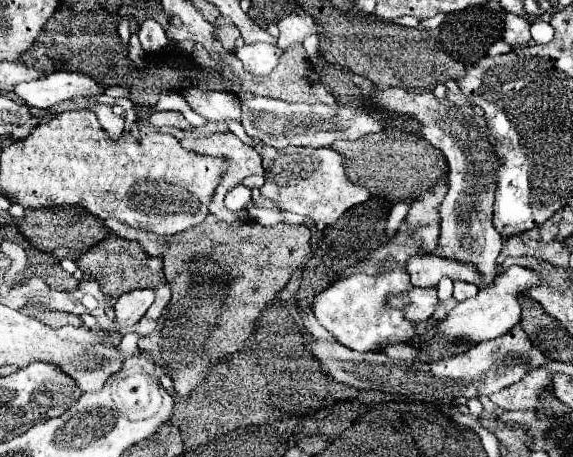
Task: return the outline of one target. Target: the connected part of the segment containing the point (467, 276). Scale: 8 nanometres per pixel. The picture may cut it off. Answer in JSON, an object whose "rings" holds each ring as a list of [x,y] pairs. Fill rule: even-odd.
{"rings":[[[425,254],[413,256],[407,262],[405,270],[409,274],[409,282],[417,288],[437,286],[443,276],[449,276],[451,280],[471,282],[471,284],[481,282],[477,268],[469,268],[457,260],[445,260],[439,256],[425,256]]]}

